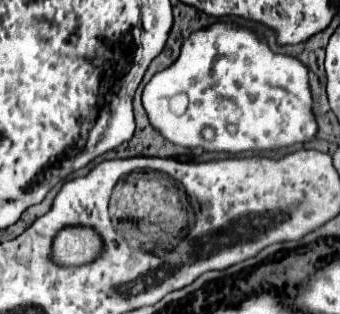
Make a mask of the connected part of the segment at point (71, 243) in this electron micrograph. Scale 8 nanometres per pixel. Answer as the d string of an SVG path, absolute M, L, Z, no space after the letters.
M65 228L53 244L53 258L59 264L79 266L93 260L101 248L101 238L97 238L89 228Z

